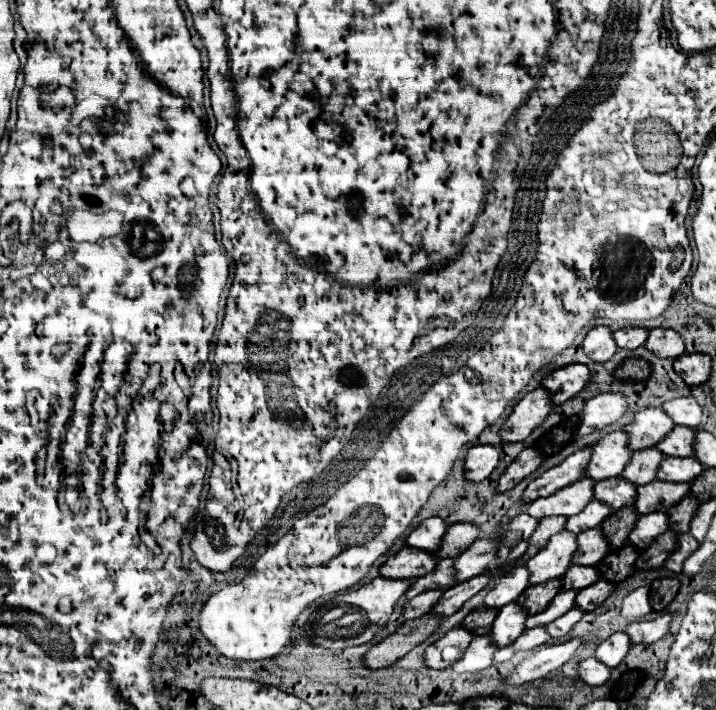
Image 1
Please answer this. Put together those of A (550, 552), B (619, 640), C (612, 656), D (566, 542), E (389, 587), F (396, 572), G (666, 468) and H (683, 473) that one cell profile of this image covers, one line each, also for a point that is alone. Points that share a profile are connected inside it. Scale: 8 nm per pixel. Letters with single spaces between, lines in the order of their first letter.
A D
B C
E
F
G H

